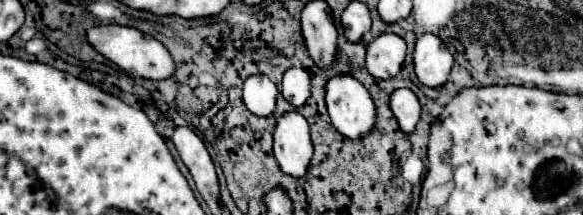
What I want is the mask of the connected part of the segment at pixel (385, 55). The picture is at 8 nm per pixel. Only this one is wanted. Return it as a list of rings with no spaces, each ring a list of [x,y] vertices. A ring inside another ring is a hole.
[[[381,34],[367,44],[367,70],[375,76],[381,74],[381,80],[395,78],[401,72],[405,60],[405,40],[395,34]]]

